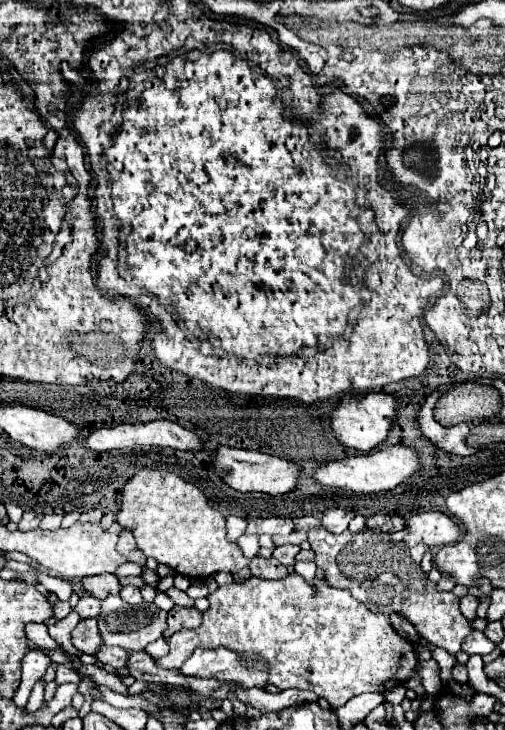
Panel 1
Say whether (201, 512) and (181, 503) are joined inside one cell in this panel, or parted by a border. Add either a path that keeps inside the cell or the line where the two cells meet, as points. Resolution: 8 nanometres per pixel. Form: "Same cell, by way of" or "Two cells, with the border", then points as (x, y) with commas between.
Same cell, by way of (189, 512)

